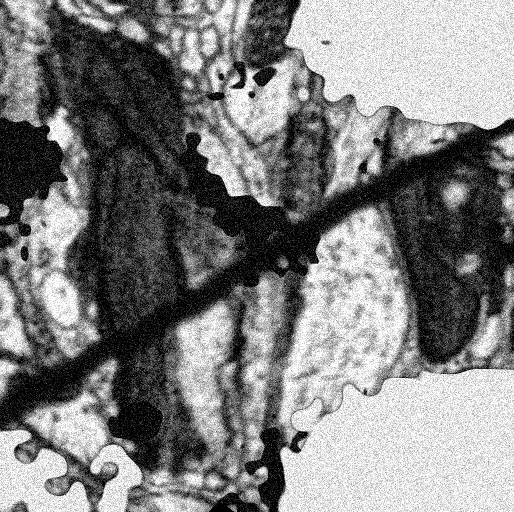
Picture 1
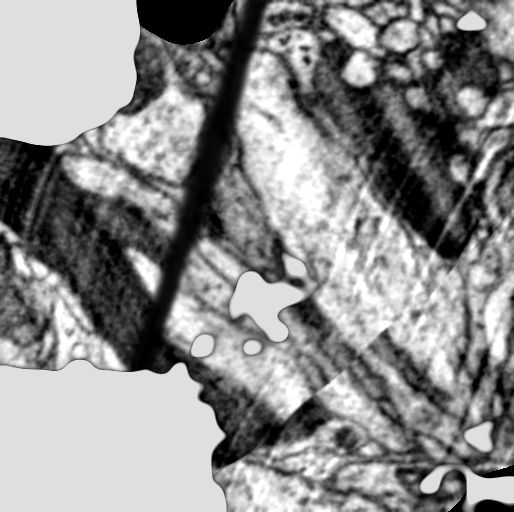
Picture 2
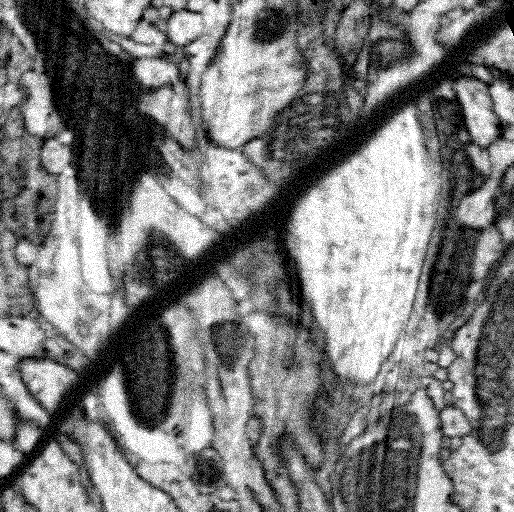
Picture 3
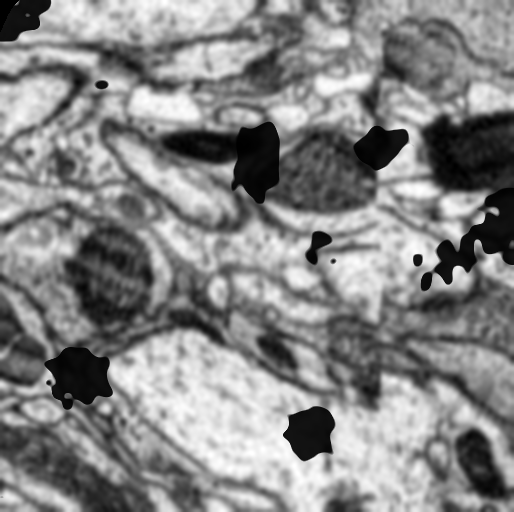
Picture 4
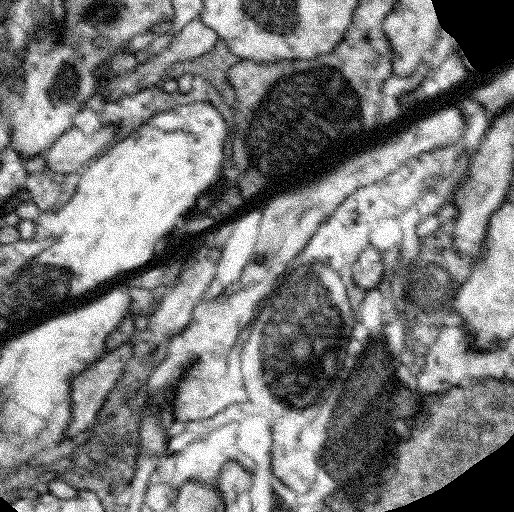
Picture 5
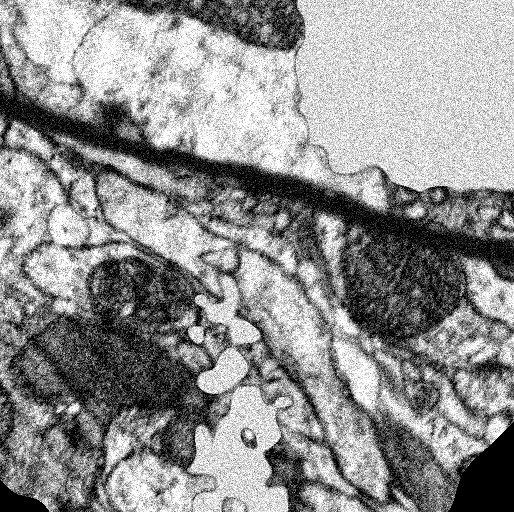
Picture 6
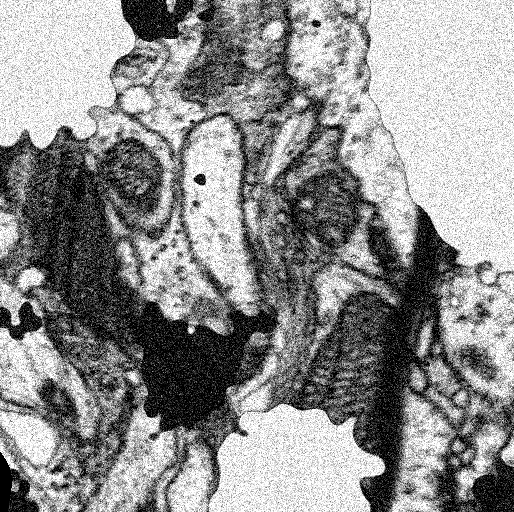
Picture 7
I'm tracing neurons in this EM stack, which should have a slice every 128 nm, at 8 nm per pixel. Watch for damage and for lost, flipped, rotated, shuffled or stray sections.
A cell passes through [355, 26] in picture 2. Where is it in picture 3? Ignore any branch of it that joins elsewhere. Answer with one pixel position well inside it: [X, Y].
[483, 122]

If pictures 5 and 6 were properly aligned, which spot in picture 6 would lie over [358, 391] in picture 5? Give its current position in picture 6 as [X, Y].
[113, 359]

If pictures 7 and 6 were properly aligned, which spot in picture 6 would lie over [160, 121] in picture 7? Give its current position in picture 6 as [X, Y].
[86, 230]

